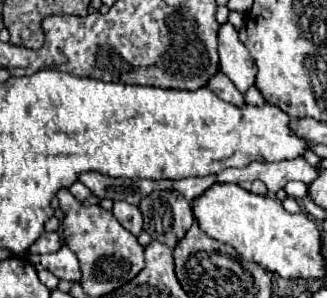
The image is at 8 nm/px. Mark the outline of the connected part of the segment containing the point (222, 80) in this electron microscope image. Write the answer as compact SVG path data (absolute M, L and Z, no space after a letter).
M217 71L215 77L209 79L207 87L209 87L219 99L223 99L223 101L227 101L227 103L233 103L233 105L245 105L243 95L235 89L235 85L227 79L227 75L225 75L223 71Z

